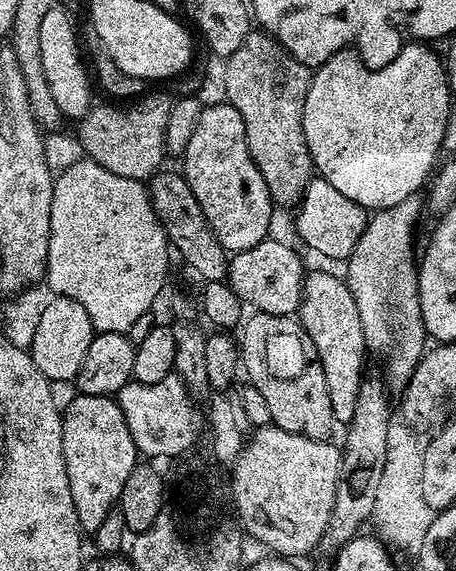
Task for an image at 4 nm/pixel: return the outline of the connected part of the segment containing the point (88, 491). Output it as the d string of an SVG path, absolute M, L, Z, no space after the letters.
M78 393L64 405L61 415L64 467L68 471L72 503L76 503L78 527L92 535L117 506L128 475L139 464L140 454L114 397Z

